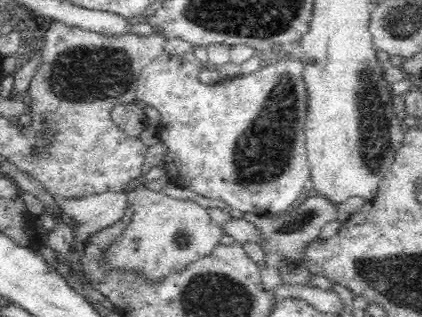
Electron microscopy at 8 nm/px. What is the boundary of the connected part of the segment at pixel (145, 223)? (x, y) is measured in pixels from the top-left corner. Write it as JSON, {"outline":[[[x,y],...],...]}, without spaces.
{"outline":[[[135,188],[127,194],[134,215],[120,242],[106,248],[104,260],[110,268],[138,272],[150,282],[155,282],[168,273],[177,274],[186,269],[189,263],[208,255],[216,245],[220,245],[222,227],[212,222],[208,208],[193,200],[173,198],[148,188]]]}

